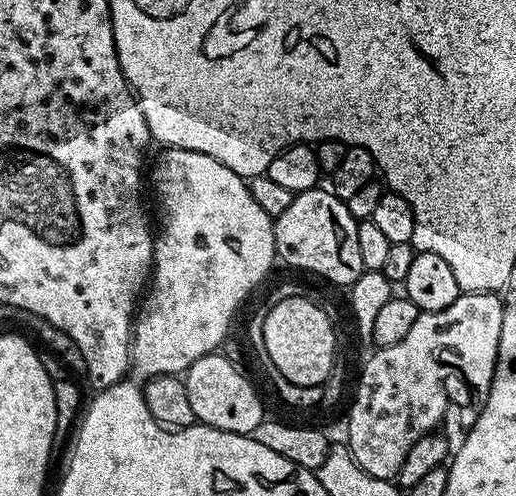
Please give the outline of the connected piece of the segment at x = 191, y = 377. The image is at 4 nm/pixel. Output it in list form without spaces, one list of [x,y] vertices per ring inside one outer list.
[[[220,352],[208,353],[186,369],[183,380],[187,387],[187,400],[195,410],[198,422],[219,431],[252,435],[255,427],[263,420],[261,397],[253,385]]]

